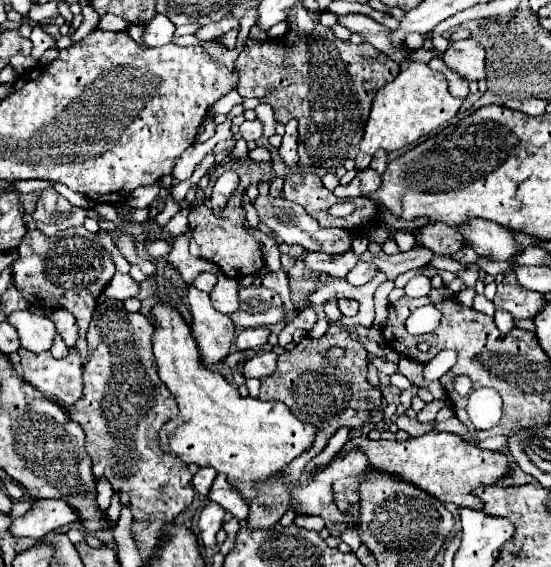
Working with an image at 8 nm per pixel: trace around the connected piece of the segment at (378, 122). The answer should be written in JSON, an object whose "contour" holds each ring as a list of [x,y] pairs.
{"contour":[[[412,63],[402,69],[390,85],[384,85],[376,93],[368,123],[364,127],[364,137],[360,141],[360,151],[374,155],[378,149],[384,149],[386,153],[410,149],[438,133],[458,113],[460,107],[462,99],[450,95],[442,73],[432,71],[428,65]]]}

